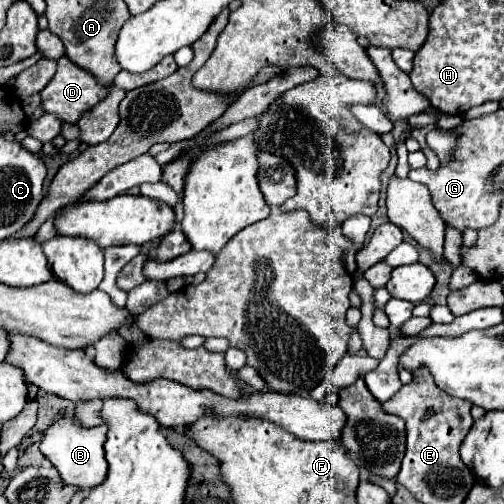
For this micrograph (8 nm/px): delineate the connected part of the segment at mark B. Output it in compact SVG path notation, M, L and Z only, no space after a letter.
M61 418L43 432L43 440L41 440L39 448L51 460L51 464L59 470L61 480L65 484L77 486L81 490L91 490L91 488L99 486L109 472L105 452L103 452L105 432L107 430L103 428L103 424L95 426L95 428L81 428L79 424Z

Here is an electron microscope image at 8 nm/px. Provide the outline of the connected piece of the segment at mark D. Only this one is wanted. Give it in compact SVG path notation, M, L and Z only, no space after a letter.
M61 56L61 58L57 60L57 72L55 72L55 76L53 76L51 82L41 90L41 106L43 106L45 112L55 114L59 120L75 124L83 112L91 110L91 108L93 108L95 104L99 104L107 94L109 94L109 88L101 86L89 72L85 72L83 68L79 68L77 64L73 64L67 56Z

